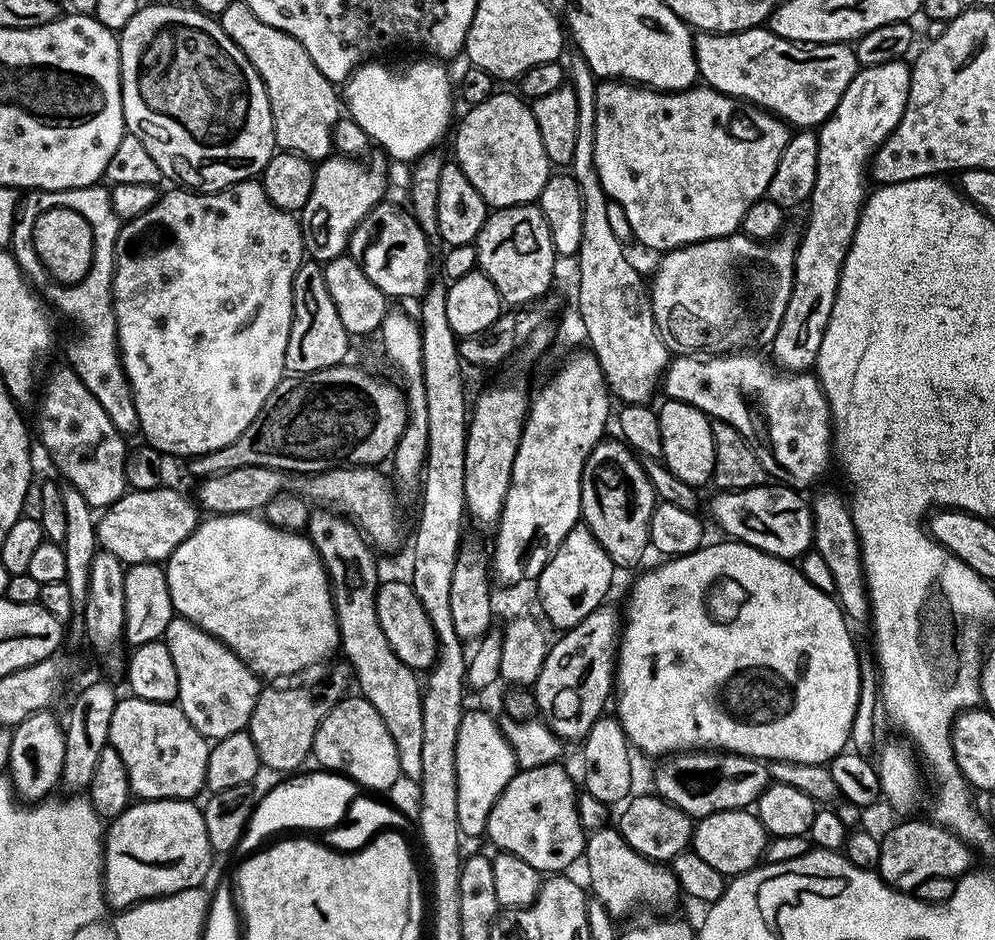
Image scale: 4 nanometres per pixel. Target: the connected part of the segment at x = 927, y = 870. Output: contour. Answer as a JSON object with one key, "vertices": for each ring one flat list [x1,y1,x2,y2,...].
{"vertices":[[904,818,885,835,880,842,880,857,875,871,891,888,899,892,915,893,926,878,959,878,973,867,973,849,943,824,931,819]]}

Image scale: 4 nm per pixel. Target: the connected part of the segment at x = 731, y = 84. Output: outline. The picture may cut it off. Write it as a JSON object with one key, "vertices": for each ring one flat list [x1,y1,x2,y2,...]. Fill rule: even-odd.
{"vertices":[[764,26,741,32,697,31,692,45,696,71,707,87,779,116,793,129,819,129,858,71,856,53,847,43,797,44]]}

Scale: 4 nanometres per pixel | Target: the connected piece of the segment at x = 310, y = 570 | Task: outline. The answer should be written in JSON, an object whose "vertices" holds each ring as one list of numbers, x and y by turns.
{"vertices":[[239,512,238,514,226,514,218,516,209,515,197,525,197,528,168,555,164,573,166,582,170,586,170,602,172,611,177,617,196,624,206,634,210,634,215,640,223,642,241,662,250,669,257,678,263,678,268,682,276,682,279,676,292,676,295,672,304,672,307,668,315,666,319,660,324,660,340,646,340,630,336,621,336,611,332,605,332,586,328,582,328,575,324,569,324,563,320,561,316,547,313,546,307,535,299,532,287,532,264,519,263,515,251,512]]}

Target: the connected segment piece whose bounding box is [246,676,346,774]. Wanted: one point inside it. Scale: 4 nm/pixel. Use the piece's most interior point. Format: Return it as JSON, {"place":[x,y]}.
{"place":[284,720]}

